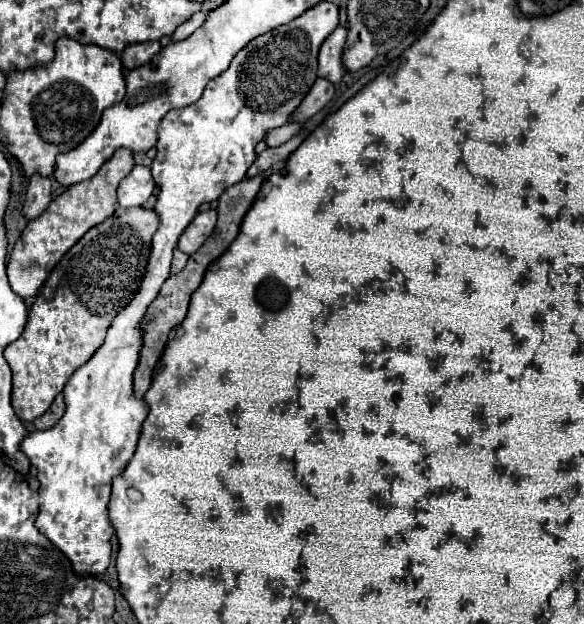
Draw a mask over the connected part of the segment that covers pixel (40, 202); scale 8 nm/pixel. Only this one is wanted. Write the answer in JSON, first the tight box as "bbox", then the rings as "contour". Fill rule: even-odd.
{"bbox":[21,176,51,222],"contour":[[[33,176],[29,180],[29,186],[27,186],[27,198],[23,202],[23,208],[21,208],[21,214],[27,222],[39,218],[47,206],[51,202],[51,182],[49,178],[41,178],[41,176]]]}

